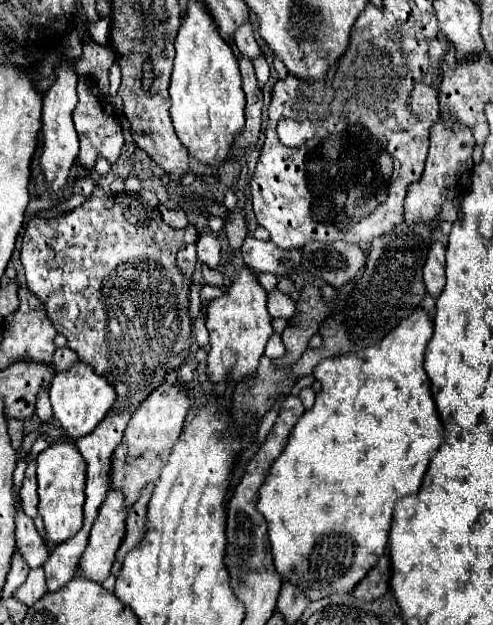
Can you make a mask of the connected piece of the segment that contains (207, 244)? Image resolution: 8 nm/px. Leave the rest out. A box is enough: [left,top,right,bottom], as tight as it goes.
[197,233,221,269]

